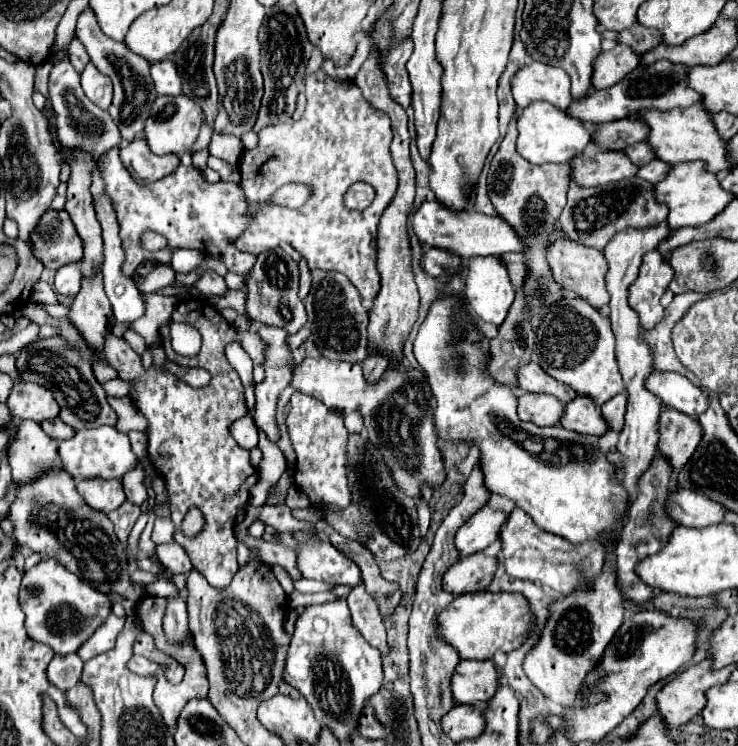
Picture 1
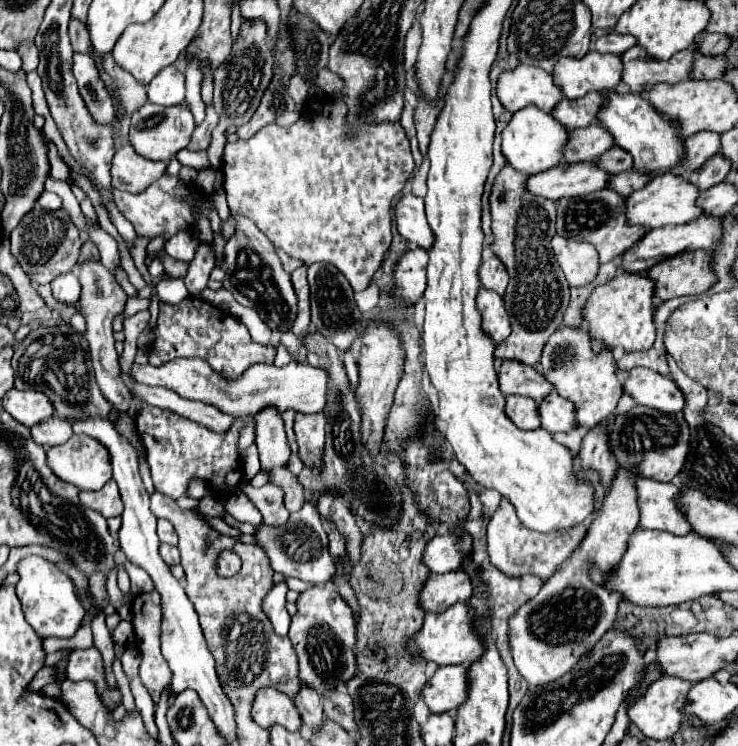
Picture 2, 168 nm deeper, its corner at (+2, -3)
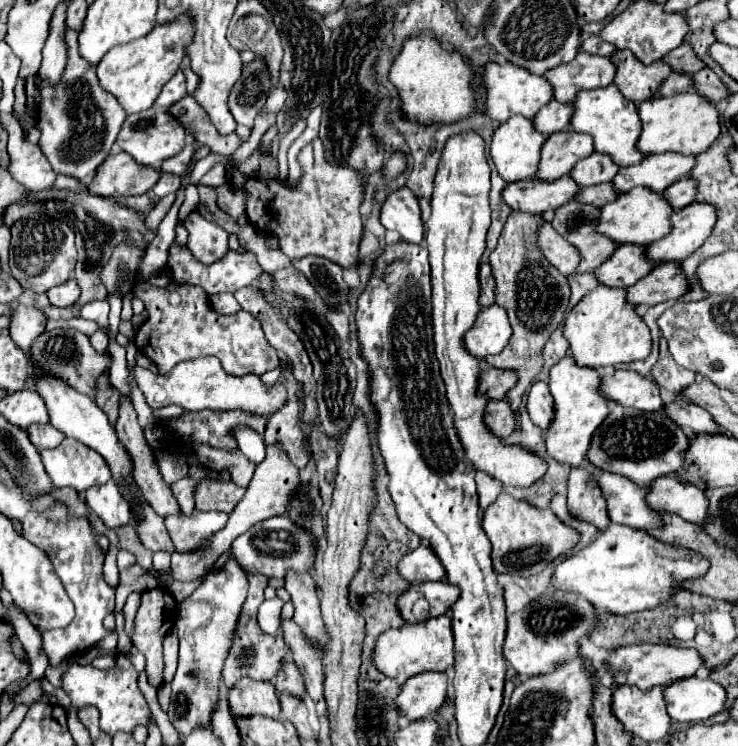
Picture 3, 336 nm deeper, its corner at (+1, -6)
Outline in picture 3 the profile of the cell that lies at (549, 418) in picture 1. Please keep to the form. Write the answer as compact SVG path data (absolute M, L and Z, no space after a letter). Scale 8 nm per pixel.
M491 400L487 404L487 426L501 438L507 438L519 428L517 414L511 410L507 400Z

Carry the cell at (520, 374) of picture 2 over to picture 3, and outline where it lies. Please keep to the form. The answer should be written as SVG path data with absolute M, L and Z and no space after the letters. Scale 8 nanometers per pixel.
M493 366L483 368L483 376L479 380L479 392L485 392L493 400L505 400L505 396L519 382L519 374L515 370L499 370Z

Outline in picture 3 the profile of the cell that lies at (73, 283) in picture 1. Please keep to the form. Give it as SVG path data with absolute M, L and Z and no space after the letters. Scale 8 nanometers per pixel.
M73 278L63 282L63 284L59 284L59 286L55 286L55 288L51 288L47 292L49 302L53 306L71 306L79 298L79 294L81 294L81 288L79 288L77 280L73 280Z

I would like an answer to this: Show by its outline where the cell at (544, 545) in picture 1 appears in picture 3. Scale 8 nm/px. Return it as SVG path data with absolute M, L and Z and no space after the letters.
M501 492L487 508L483 516L483 530L493 546L491 556L495 572L523 578L539 574L555 558L569 554L581 538L581 534L575 528L563 524L551 512L551 508L533 508L525 500L519 500L507 492Z

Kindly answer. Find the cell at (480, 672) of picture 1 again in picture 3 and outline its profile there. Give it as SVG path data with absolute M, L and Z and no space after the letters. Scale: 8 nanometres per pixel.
M423 672L409 678L401 694L397 696L399 708L411 720L427 718L435 714L447 698L447 674L445 672Z

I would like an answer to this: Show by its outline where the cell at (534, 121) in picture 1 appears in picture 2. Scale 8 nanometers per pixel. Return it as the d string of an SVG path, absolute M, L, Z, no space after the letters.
M528 105L522 111L516 111L502 131L502 155L516 171L524 175L546 171L562 161L562 145L566 143L566 133L568 131L550 113Z

